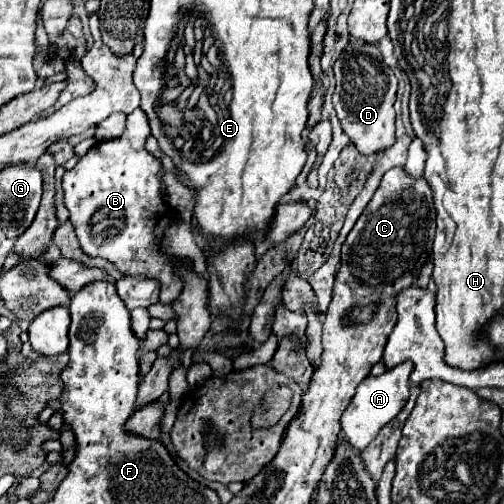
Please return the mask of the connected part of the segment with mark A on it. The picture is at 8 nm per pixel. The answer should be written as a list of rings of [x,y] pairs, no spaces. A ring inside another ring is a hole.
[[[403,362],[391,370],[387,370],[381,376],[367,376],[361,386],[357,388],[357,394],[353,396],[351,404],[341,416],[341,428],[345,438],[351,442],[353,448],[363,452],[369,442],[379,434],[381,426],[391,422],[403,408],[403,402],[409,398],[409,374],[411,374],[411,362]]]

